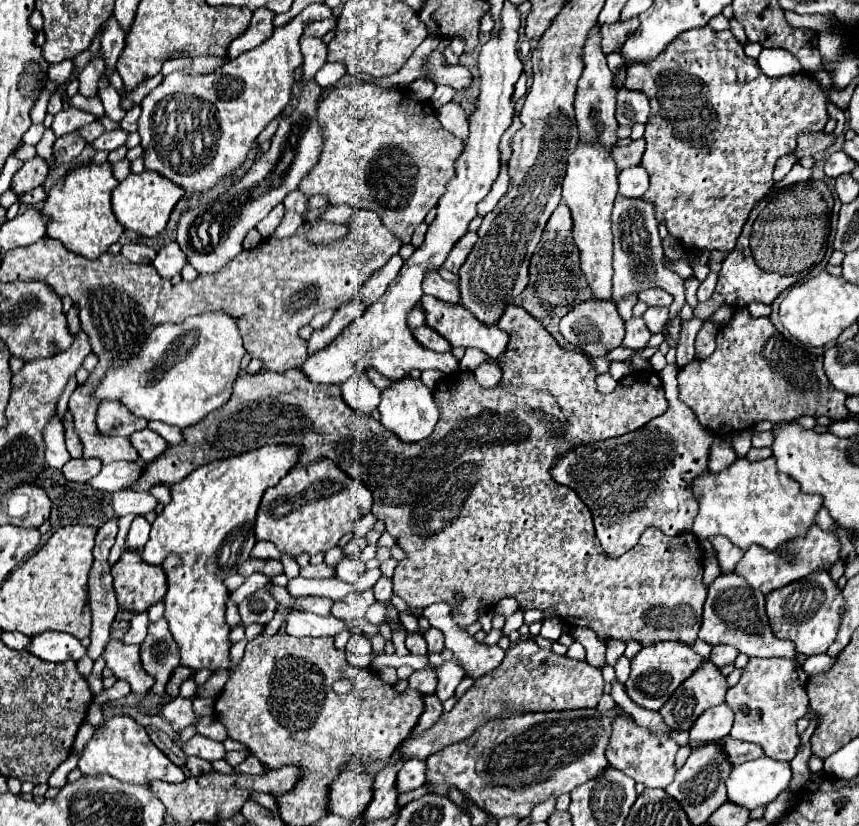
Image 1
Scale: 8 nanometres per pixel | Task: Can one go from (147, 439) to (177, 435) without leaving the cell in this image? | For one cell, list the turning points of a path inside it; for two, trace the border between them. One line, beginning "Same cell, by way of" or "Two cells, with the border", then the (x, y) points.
Two cells, with the border (148, 427), (151, 430), (157, 432), (159, 436), (162, 436), (165, 440), (167, 440), (167, 442), (169, 442), (170, 445)

